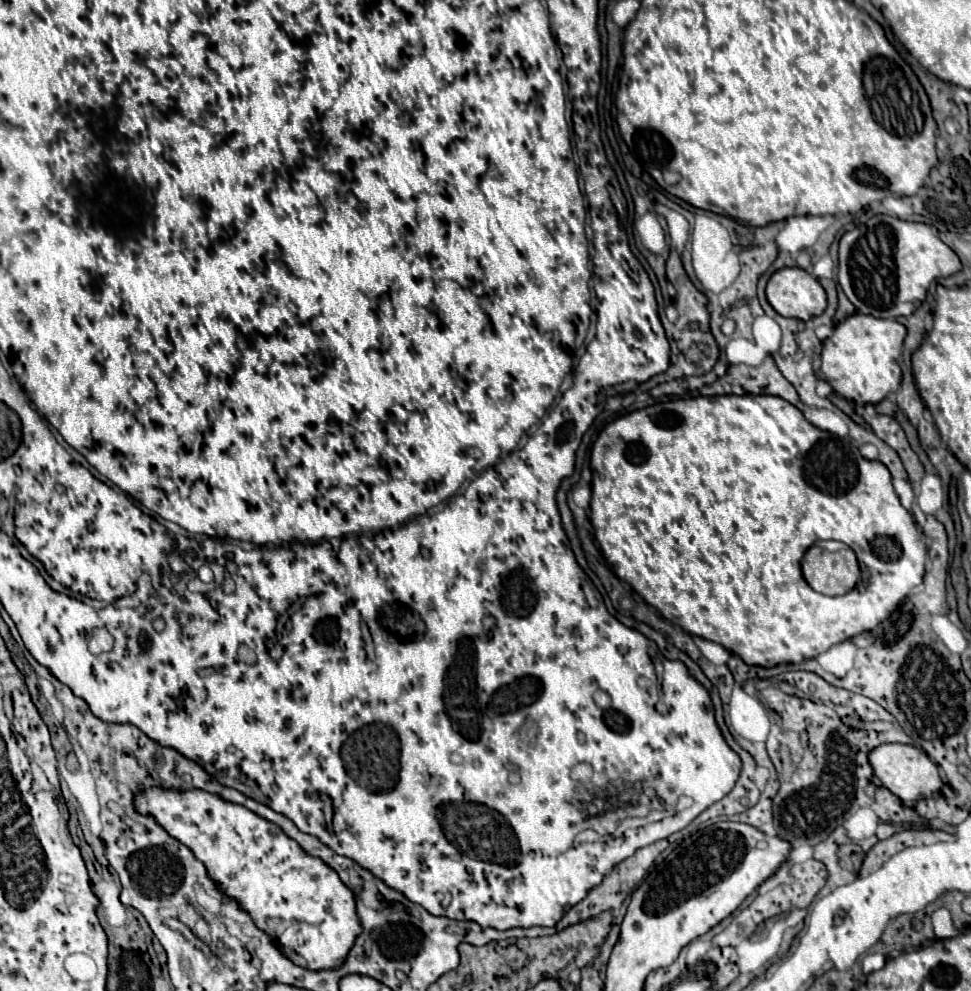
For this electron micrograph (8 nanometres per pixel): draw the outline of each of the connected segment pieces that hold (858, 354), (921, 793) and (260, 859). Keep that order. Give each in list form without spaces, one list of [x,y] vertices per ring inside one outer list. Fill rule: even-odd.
[[[854,313],[836,325],[832,337],[824,341],[820,355],[820,373],[832,389],[854,403],[880,403],[900,385],[900,355],[906,327],[896,319],[878,319]]]
[[[882,743],[868,753],[868,761],[874,769],[874,775],[880,779],[880,783],[898,795],[904,803],[908,801],[918,801],[924,797],[932,797],[932,793],[938,793],[940,787],[944,785],[936,765],[930,761],[930,757],[912,745],[902,745],[902,743]]]
[[[152,787],[138,793],[134,803],[140,813],[154,815],[174,839],[188,845],[220,889],[236,899],[296,965],[312,971],[342,965],[362,931],[354,893],[346,889],[334,869],[318,861],[318,857],[304,853],[278,825],[250,813],[242,805],[228,803],[200,789],[174,791]]]

